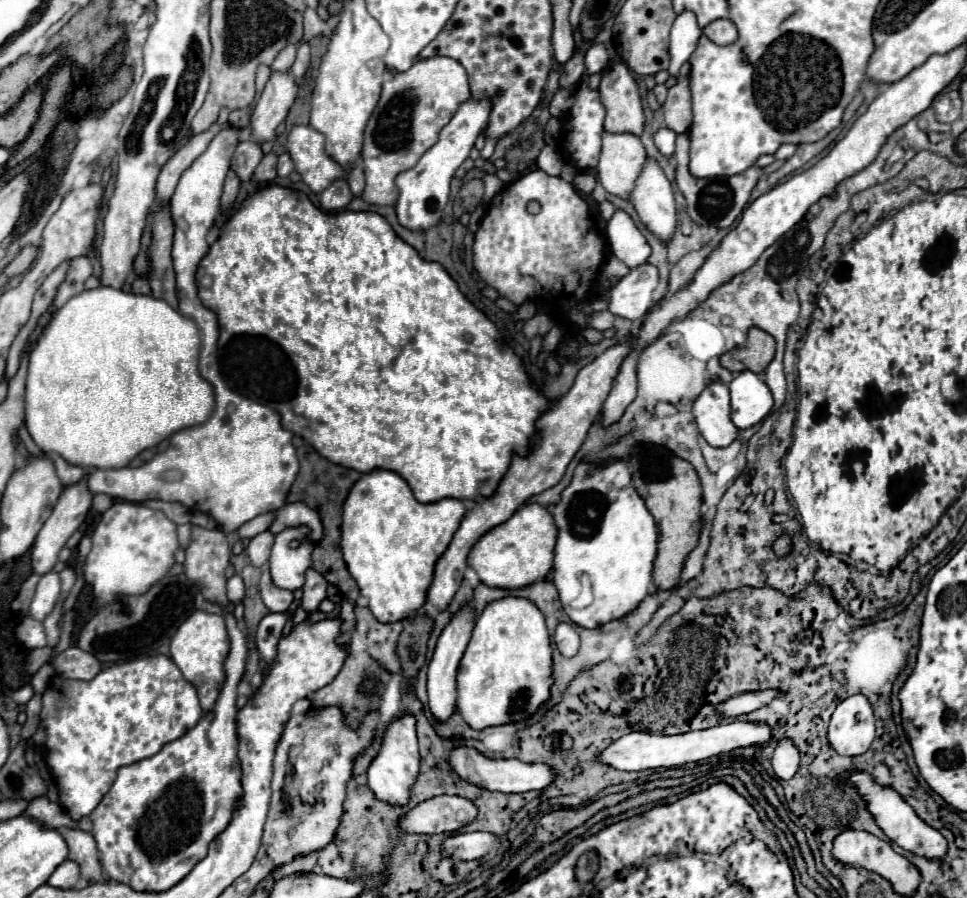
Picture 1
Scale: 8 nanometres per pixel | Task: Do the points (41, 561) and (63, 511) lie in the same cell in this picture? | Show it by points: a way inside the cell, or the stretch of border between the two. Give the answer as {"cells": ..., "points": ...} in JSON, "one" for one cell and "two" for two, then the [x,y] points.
{"cells":"one","points":[[50,538]]}

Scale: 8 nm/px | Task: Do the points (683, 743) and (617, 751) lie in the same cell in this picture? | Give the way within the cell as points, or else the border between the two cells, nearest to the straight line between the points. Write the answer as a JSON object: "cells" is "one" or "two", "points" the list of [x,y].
{"cells":"one","points":[[650,749]]}

